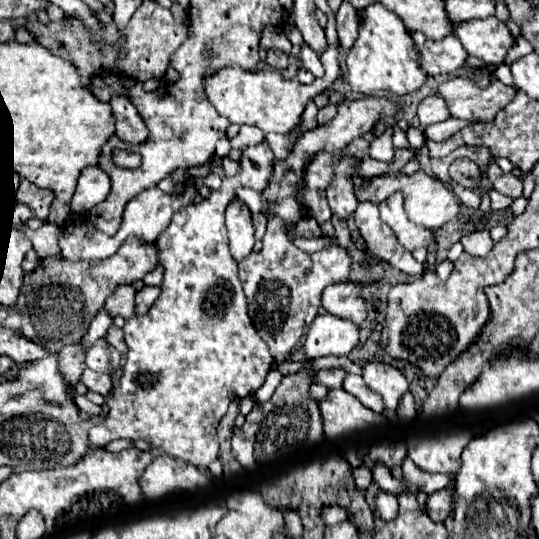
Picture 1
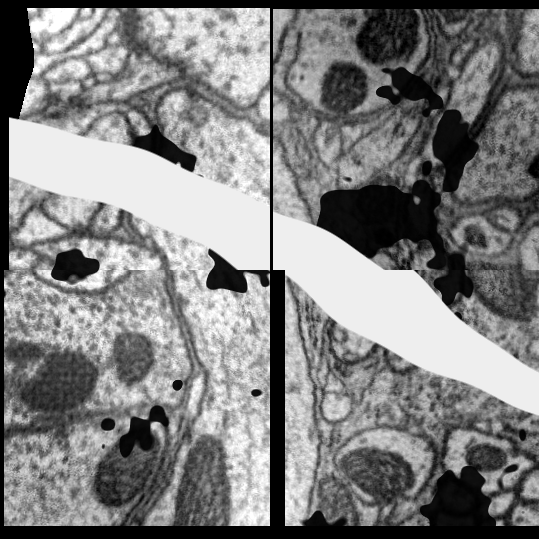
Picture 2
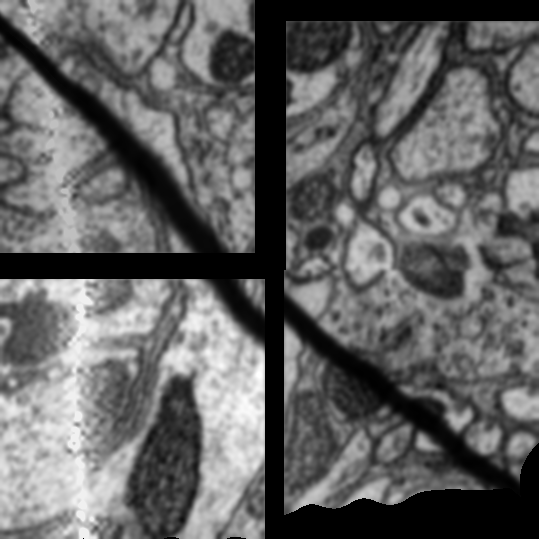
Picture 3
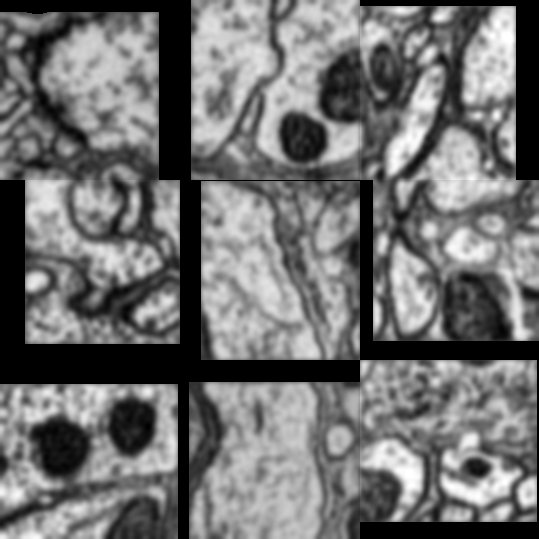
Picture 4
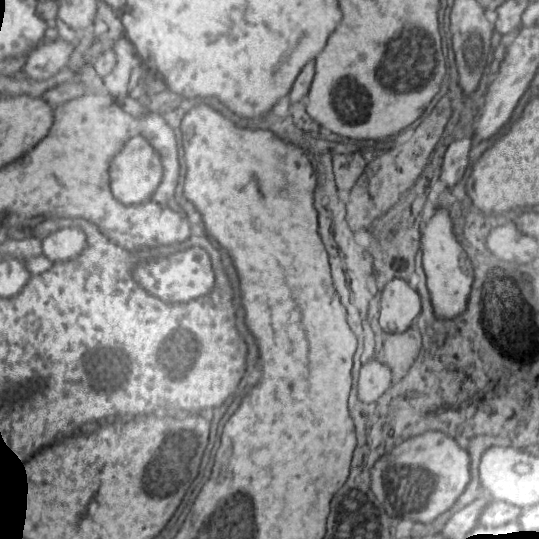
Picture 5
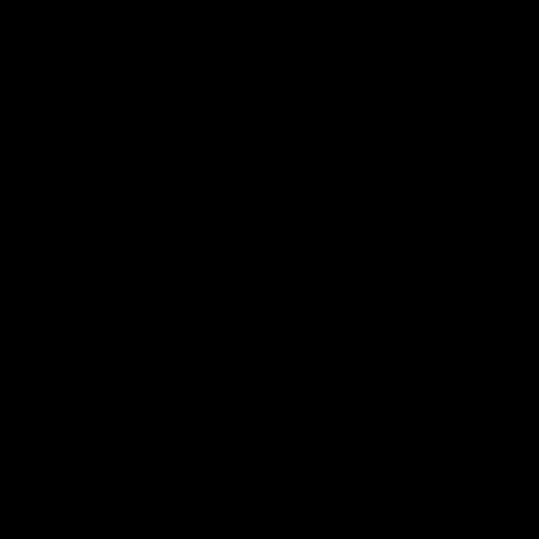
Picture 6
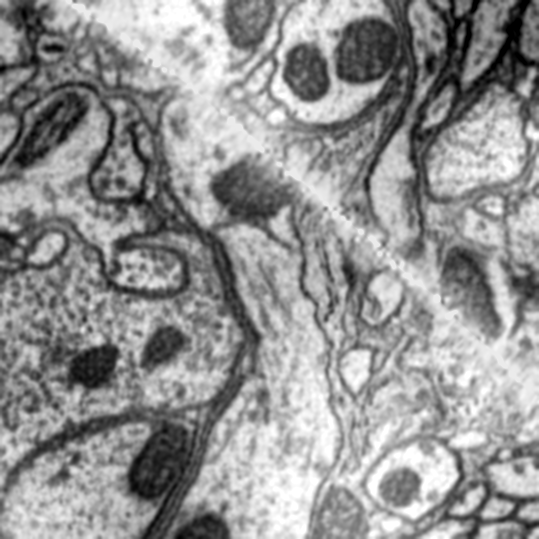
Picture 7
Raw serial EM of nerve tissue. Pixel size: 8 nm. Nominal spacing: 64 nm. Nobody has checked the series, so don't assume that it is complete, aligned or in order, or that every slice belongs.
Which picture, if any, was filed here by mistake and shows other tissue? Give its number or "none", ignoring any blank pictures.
1

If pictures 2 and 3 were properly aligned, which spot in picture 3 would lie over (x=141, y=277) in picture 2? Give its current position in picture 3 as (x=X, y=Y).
(x=103, y=175)

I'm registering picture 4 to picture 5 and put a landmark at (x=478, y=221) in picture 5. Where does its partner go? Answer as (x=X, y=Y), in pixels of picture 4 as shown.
(x=437, y=224)

